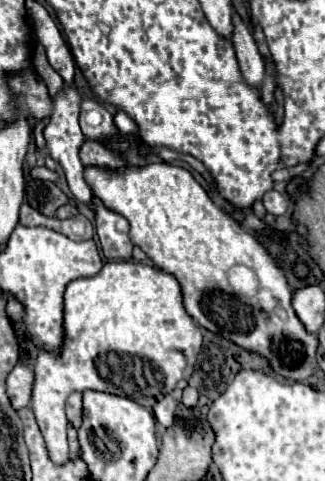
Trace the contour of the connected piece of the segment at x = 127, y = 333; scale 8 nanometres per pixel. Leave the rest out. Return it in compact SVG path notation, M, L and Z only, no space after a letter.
M109 261L103 265L101 273L95 277L75 279L65 291L65 343L63 353L53 357L45 351L39 351L35 371L35 385L31 397L31 411L37 417L37 425L43 433L49 459L55 465L65 465L69 461L67 445L67 417L65 417L65 399L71 391L105 391L119 397L129 397L143 407L153 407L159 399L171 393L179 379L187 379L193 371L193 363L199 355L203 336L193 319L183 307L183 293L179 281L157 267L149 267L133 261Z

